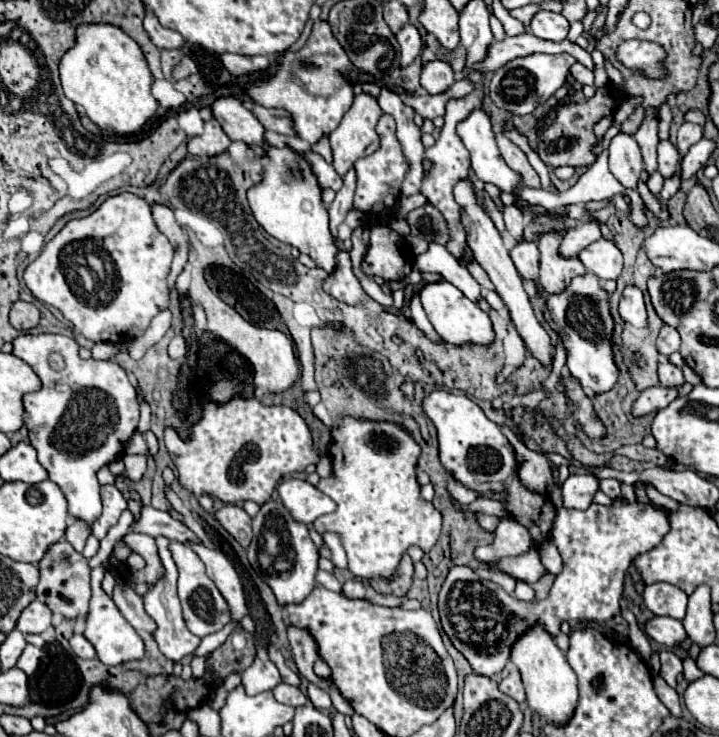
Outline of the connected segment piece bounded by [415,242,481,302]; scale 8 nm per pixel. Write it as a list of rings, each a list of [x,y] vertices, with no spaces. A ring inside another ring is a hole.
[[[431,242],[429,250],[417,256],[415,268],[419,272],[437,272],[443,278],[449,278],[449,282],[457,286],[469,300],[481,300],[481,286],[473,280],[469,270],[459,260],[453,260],[453,256],[449,256],[445,246],[439,242]]]

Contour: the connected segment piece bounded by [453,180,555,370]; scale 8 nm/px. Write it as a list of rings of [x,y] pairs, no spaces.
[[[461,180],[461,184],[457,184],[457,188],[453,190],[455,196],[457,196],[457,202],[465,208],[465,230],[467,230],[467,244],[469,248],[473,250],[473,256],[475,260],[485,268],[485,272],[489,274],[491,282],[495,284],[495,292],[503,298],[505,306],[509,308],[511,312],[511,320],[519,332],[519,336],[525,340],[527,344],[527,350],[545,366],[551,370],[553,366],[553,360],[555,360],[555,346],[551,342],[551,336],[547,334],[547,330],[541,326],[541,322],[535,318],[535,312],[531,308],[531,302],[529,302],[529,296],[527,292],[523,290],[523,280],[507,252],[507,248],[503,246],[503,238],[501,234],[497,232],[497,228],[493,226],[491,218],[483,212],[483,208],[477,208],[477,200],[473,196],[473,186],[467,182],[467,180]]]

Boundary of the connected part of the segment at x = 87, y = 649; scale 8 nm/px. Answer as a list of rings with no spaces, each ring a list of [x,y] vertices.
[[[73,634],[71,640],[69,640],[73,652],[79,656],[79,658],[95,658],[95,648],[93,644],[83,636],[83,634]]]

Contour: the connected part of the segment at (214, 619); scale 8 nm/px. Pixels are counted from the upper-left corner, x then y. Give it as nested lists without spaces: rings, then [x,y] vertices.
[[[171,540],[169,550],[171,550],[177,570],[179,570],[179,600],[181,600],[183,616],[185,616],[189,630],[201,638],[221,630],[225,624],[229,624],[229,606],[225,604],[221,592],[217,592],[217,588],[213,588],[213,582],[205,574],[205,564],[187,544]]]

